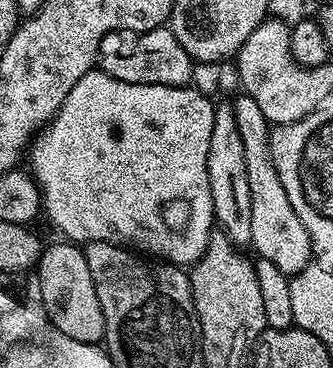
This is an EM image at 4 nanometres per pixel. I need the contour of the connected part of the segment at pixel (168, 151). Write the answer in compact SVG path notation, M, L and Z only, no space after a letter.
M92 70L69 90L69 98L57 110L57 114L47 123L46 128L32 139L29 145L29 160L31 156L30 175L39 186L41 193L41 208L61 231L68 241L80 246L86 246L93 242L109 242L110 244L122 244L138 250L151 258L176 266L194 266L202 258L207 249L207 243L213 235L213 198L209 190L209 138L213 138L213 118L216 105L212 97L198 92L193 86L161 86L160 84L134 84L123 82L113 78L109 74L98 70Z

